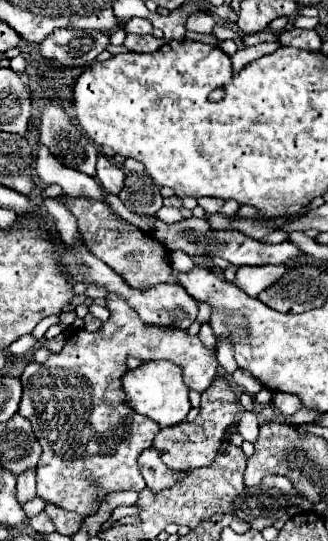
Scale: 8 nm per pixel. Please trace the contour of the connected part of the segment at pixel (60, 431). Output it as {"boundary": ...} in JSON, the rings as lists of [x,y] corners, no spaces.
{"boundary":[[[112,294],[106,296],[106,302],[108,302],[110,318],[108,318],[108,322],[102,324],[102,328],[98,328],[98,332],[89,332],[85,330],[85,328],[77,330],[68,338],[68,342],[66,342],[66,346],[62,348],[60,354],[51,354],[50,358],[48,358],[44,364],[30,362],[30,364],[26,366],[26,370],[24,370],[24,376],[20,376],[22,386],[24,386],[24,394],[22,394],[22,402],[20,402],[18,414],[30,420],[32,430],[34,430],[34,434],[36,434],[36,438],[38,438],[42,450],[44,450],[44,452],[42,452],[42,458],[40,458],[40,462],[38,462],[38,472],[36,472],[36,480],[38,480],[38,490],[36,490],[36,494],[38,494],[42,500],[46,500],[46,502],[52,502],[54,506],[60,506],[60,508],[64,508],[66,512],[76,512],[76,514],[80,514],[80,516],[96,514],[96,510],[98,510],[98,506],[100,506],[100,502],[104,500],[106,494],[126,492],[126,490],[142,492],[144,486],[146,486],[146,482],[144,482],[144,478],[142,478],[142,474],[140,474],[140,468],[138,468],[138,456],[142,454],[142,450],[146,450],[146,448],[152,446],[152,440],[154,440],[154,436],[156,436],[156,432],[158,432],[160,428],[146,428],[146,426],[144,426],[144,416],[138,414],[136,410],[128,410],[128,402],[124,402],[124,398],[122,398],[122,390],[120,390],[120,388],[122,388],[122,376],[128,372],[128,366],[126,366],[128,356],[132,356],[132,358],[142,358],[142,360],[160,360],[160,358],[162,358],[162,360],[176,362],[176,364],[184,370],[184,382],[186,382],[186,386],[192,388],[192,390],[198,390],[198,392],[204,392],[204,390],[212,384],[212,380],[214,380],[214,376],[216,376],[216,370],[218,370],[216,352],[206,350],[206,348],[202,346],[202,342],[200,342],[198,336],[188,336],[184,330],[166,330],[166,328],[158,328],[158,326],[144,326],[144,324],[140,322],[140,318],[136,318],[136,312],[134,312],[122,298],[116,298],[116,296],[112,296]]]}

